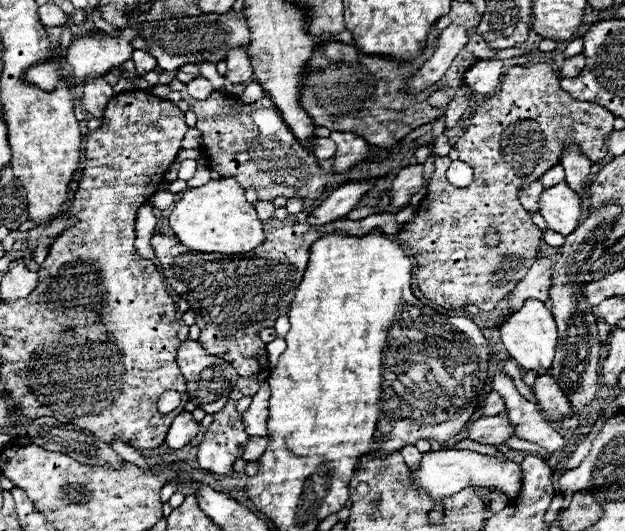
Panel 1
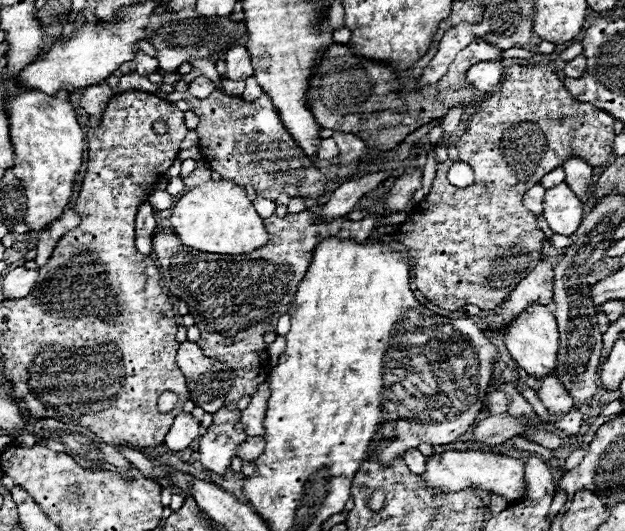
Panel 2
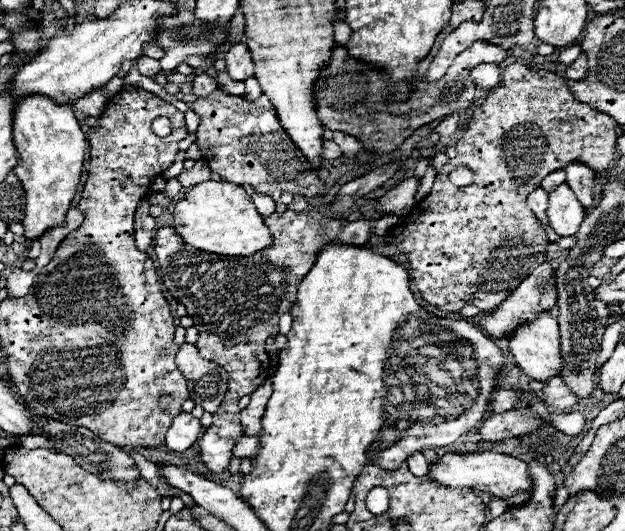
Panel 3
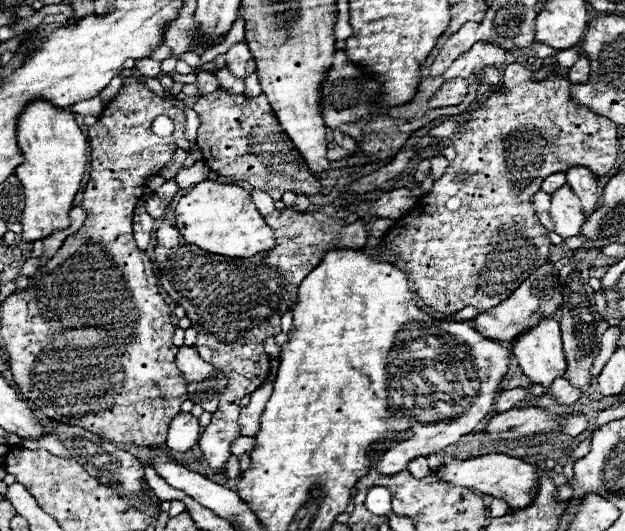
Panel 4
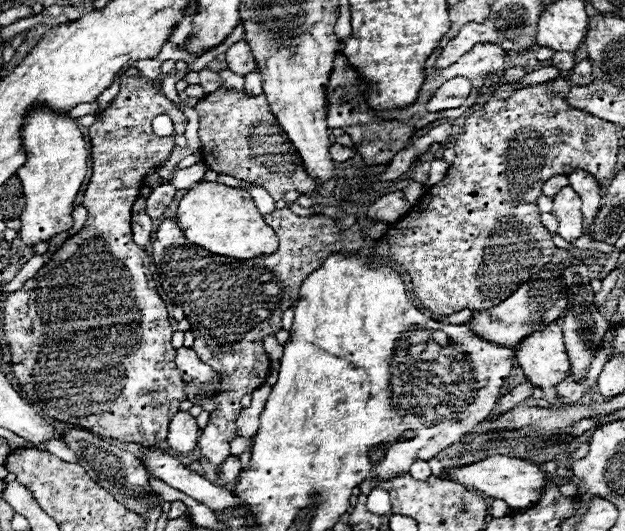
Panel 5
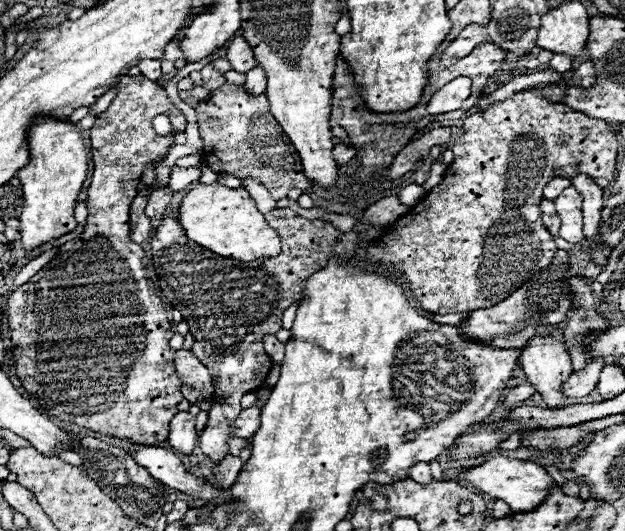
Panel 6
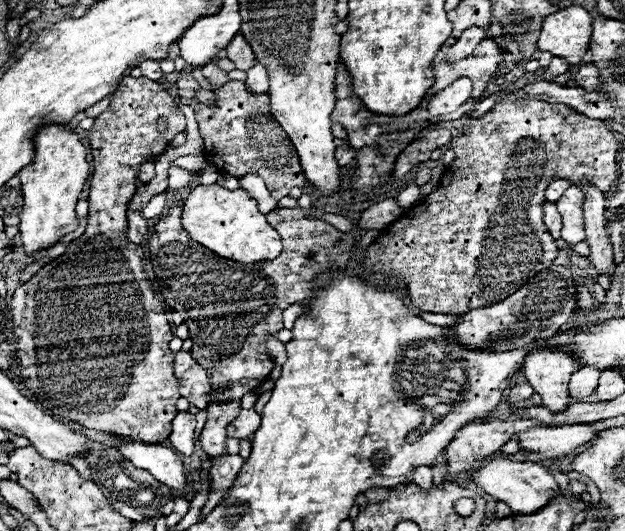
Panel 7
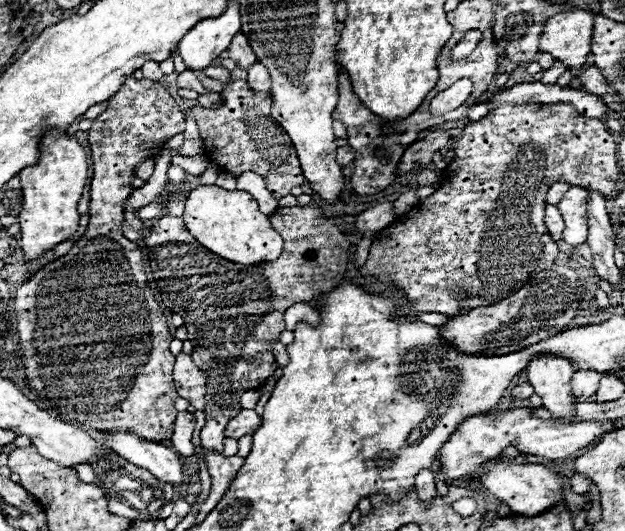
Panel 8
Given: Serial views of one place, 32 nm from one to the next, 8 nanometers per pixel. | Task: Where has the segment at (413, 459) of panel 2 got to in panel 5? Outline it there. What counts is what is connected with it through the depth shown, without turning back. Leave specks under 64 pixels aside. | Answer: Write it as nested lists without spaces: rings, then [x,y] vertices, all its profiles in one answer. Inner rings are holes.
[[[416,460],[416,464],[410,466],[410,476],[416,480],[428,480],[430,478],[430,466],[424,460]]]

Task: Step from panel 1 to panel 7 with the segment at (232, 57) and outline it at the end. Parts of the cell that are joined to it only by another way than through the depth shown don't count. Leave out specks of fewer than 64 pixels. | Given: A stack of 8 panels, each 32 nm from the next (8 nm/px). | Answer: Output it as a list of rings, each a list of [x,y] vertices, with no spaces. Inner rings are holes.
[[[236,34],[232,38],[232,42],[228,44],[226,50],[228,50],[228,58],[236,64],[238,70],[248,70],[254,64],[258,64],[256,62],[256,56],[254,56],[254,52],[250,48],[250,44],[246,42],[246,38],[242,34]]]

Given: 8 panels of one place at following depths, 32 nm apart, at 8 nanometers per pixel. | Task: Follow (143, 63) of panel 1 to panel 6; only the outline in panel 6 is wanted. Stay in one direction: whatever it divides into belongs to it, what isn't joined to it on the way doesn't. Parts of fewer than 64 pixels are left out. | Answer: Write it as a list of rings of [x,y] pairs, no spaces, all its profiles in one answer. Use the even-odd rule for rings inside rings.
[[[144,60],[144,62],[138,64],[138,68],[140,68],[142,76],[146,76],[150,80],[158,80],[162,76],[162,72],[160,72],[160,60]]]

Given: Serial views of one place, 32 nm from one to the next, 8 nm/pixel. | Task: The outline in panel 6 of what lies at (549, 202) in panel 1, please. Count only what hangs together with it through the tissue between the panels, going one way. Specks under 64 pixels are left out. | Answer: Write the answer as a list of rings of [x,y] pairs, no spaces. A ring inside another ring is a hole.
[[[570,186],[558,196],[558,200],[554,200],[554,204],[558,216],[562,218],[560,236],[570,244],[582,242],[582,194],[574,186]]]

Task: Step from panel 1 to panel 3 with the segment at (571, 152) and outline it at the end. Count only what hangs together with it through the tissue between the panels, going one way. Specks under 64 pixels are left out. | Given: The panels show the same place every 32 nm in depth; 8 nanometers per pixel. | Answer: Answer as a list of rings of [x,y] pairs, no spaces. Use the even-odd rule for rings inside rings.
[[[568,164],[566,166],[566,184],[576,192],[578,200],[586,210],[592,210],[596,206],[596,174],[588,170],[584,164]]]

